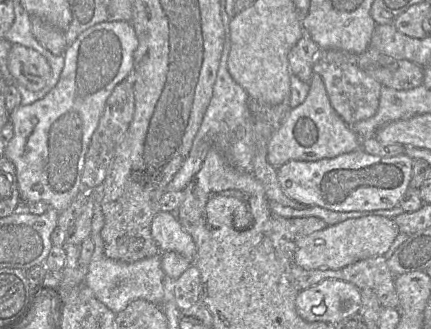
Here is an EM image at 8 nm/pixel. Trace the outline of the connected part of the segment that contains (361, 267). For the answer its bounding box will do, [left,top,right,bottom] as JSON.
[324,256,399,308]

